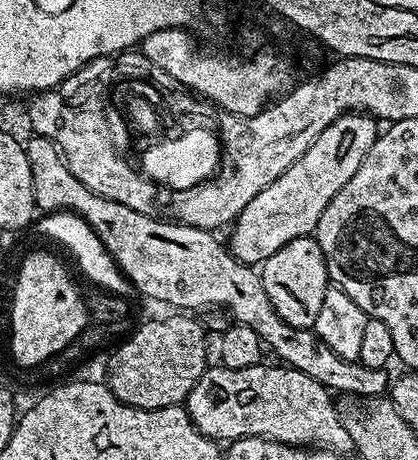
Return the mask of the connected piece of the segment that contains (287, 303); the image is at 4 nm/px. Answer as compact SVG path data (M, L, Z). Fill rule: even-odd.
M316 237L296 238L291 244L283 244L279 252L260 263L259 273L263 292L267 292L267 300L271 300L271 308L275 308L278 316L295 328L312 330L323 305L323 296L331 285L323 248L319 248Z

